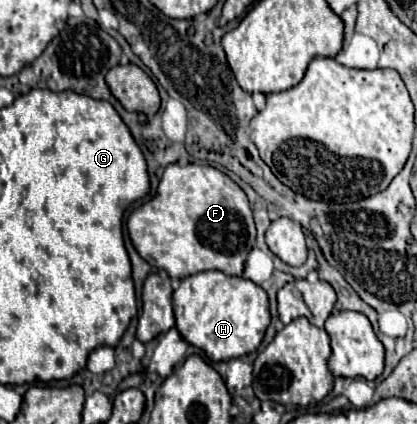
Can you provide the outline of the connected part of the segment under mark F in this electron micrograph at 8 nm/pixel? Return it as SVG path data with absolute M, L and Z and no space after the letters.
M169 164L157 196L129 216L127 230L141 258L179 280L203 270L241 276L257 236L247 194L227 174L197 164Z

